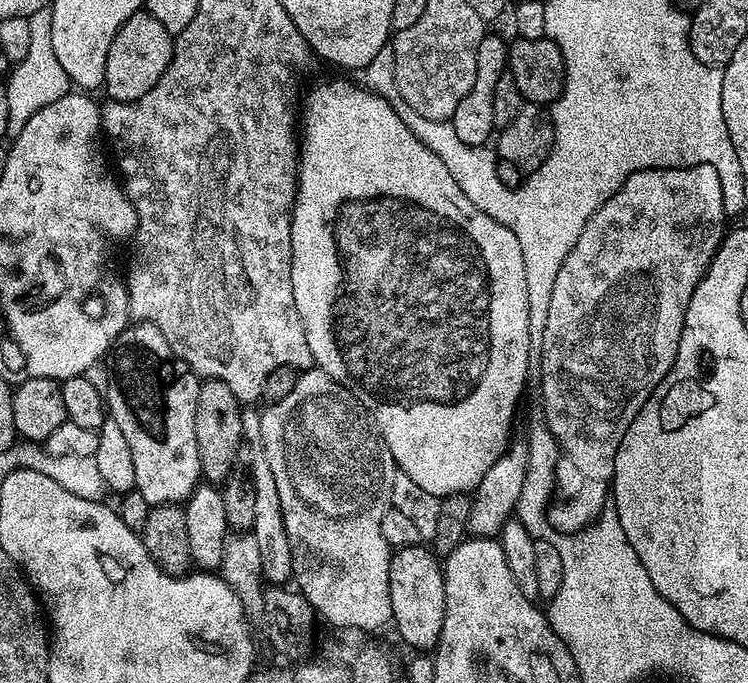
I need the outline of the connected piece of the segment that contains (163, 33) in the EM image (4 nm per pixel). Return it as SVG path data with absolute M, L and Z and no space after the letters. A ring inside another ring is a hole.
M147 10L135 12L118 30L114 42L110 42L110 50L106 54L106 70L104 71L103 91L108 91L113 101L125 104L131 100L142 98L146 90L150 90L162 78L172 60L173 33L158 22Z

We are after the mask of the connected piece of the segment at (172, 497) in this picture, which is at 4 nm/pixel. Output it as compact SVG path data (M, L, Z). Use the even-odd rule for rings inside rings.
M145 320L129 323L128 327L120 333L118 348L121 352L116 357L111 357L112 365L108 368L108 388L106 387L106 408L110 413L110 419L118 422L118 426L122 426L122 434L126 434L126 442L130 442L130 454L134 454L134 482L136 483L135 491L142 494L142 498L146 498L146 502L150 506L158 504L178 504L183 505L192 492L201 483L200 463L198 462L198 442L194 438L194 410L198 402L198 390L201 381L195 372L189 368L185 360L180 360L174 354L174 350L170 350L170 342L166 342L166 338L162 338L162 330L158 330L158 326L154 326Z

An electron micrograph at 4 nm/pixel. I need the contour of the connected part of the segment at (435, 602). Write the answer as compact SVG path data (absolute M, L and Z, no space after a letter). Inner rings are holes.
M423 543L393 551L390 562L391 623L414 650L432 650L440 641L444 621L444 570L435 551Z

